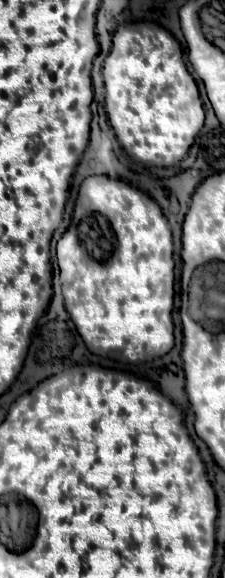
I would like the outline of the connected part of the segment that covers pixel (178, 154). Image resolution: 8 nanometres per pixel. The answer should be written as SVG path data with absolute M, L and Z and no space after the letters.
M124 24L104 60L108 120L132 162L168 168L178 164L204 126L198 86L190 76L178 40L160 24Z

